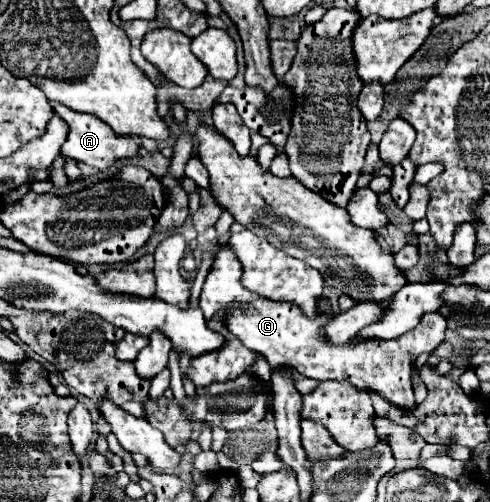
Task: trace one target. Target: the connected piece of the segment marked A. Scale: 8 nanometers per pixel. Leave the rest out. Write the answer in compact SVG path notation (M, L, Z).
M53 104L53 110L69 124L69 136L67 136L67 142L63 144L63 148L61 148L63 156L75 158L77 162L83 162L83 164L87 164L87 166L91 166L99 172L109 170L111 164L115 164L117 160L139 156L139 144L135 142L135 138L119 136L119 134L111 132L111 128L107 128L107 124L103 124L97 116L71 112L71 108L67 108L63 104Z

